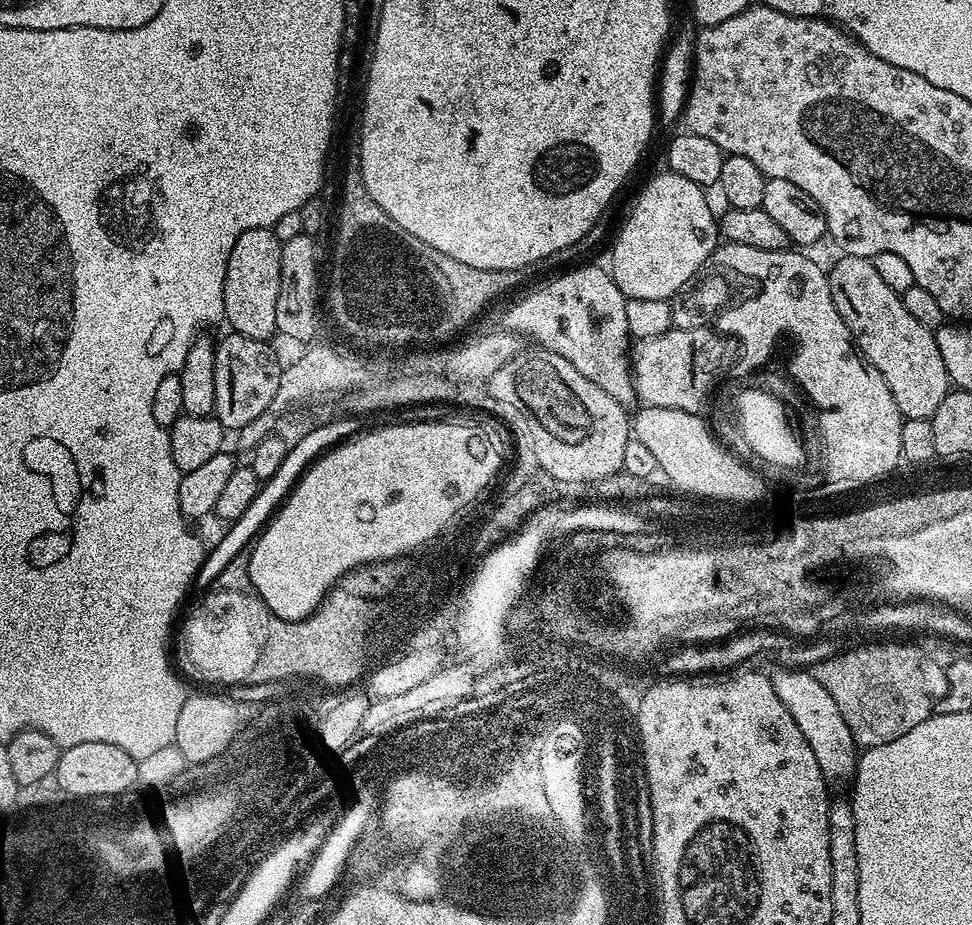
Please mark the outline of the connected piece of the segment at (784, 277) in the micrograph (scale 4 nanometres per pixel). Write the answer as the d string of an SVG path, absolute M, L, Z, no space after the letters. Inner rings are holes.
M731 242L721 243L714 253L715 263L725 264L726 267L733 268L738 275L749 276L750 279L757 280L760 283L760 289L753 296L746 297L741 304L733 303L725 308L716 317L714 324L719 331L725 332L726 335L732 338L743 338L744 344L748 344L748 356L756 356L756 360L764 360L764 352L768 352L768 348L772 348L772 340L776 340L780 336L793 336L800 340L800 352L796 352L796 364L792 364L792 368L796 368L796 376L800 376L800 380L804 380L804 388L808 388L808 392L812 392L812 396L816 396L814 406L818 407L822 412L825 436L828 436L833 460L836 461L836 464L840 464L840 472L836 472L836 478L838 481L843 479L860 480L867 485L872 480L880 480L883 476L890 475L895 470L896 463L901 463L900 447L902 446L902 426L904 425L904 420L901 417L898 406L894 402L894 398L890 394L890 390L886 386L886 382L882 378L882 374L878 374L878 370L864 359L856 347L856 341L852 339L852 332L846 326L846 322L842 322L842 314L838 314L838 310L834 306L834 298L830 294L828 272L825 269L820 269L810 257L803 256L800 252L803 251L785 250L782 252L771 252L770 250L758 250L758 246L746 246L745 244L734 244Z

